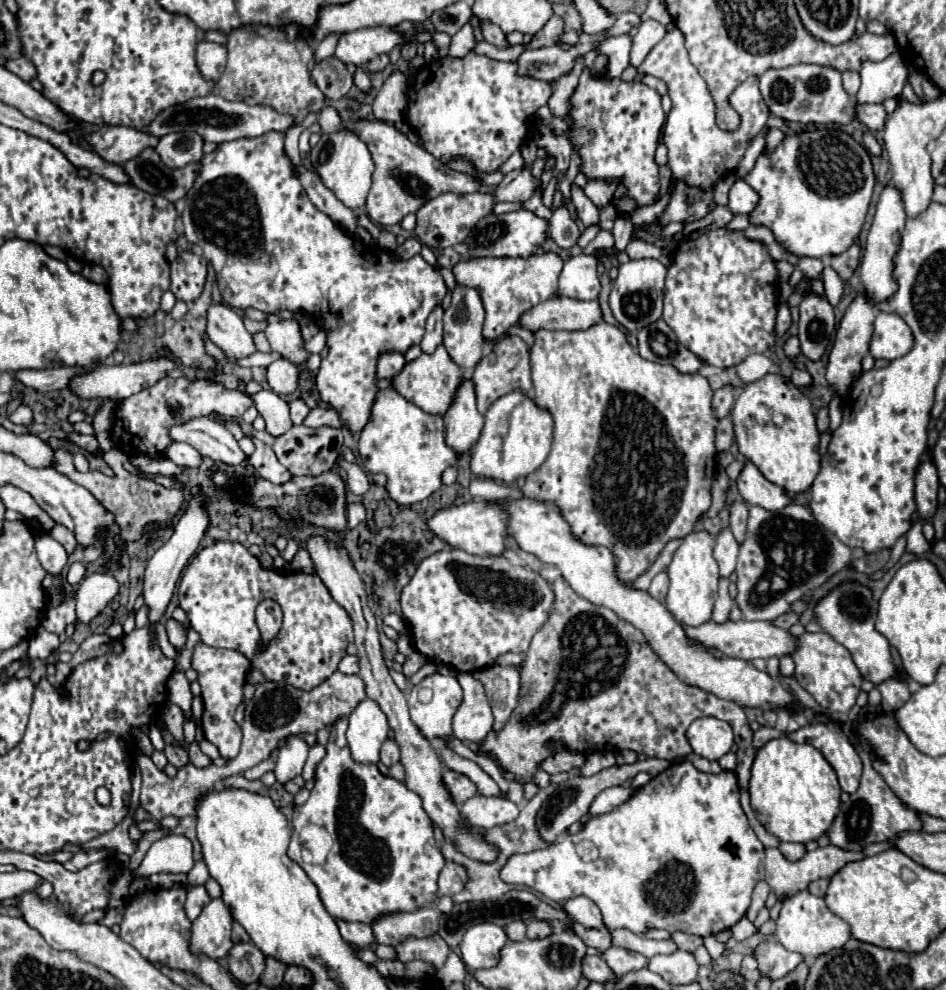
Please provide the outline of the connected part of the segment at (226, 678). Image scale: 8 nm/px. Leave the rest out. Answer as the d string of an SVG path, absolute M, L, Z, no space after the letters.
M198 642L192 652L192 668L198 672L198 684L202 688L204 738L210 740L214 746L218 746L220 756L232 760L240 752L240 726L234 722L234 712L236 712L236 706L242 702L242 688L250 672L250 662L244 654L236 650L212 648Z

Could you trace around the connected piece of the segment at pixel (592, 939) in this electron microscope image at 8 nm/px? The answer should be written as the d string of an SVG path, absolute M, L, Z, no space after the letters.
M576 920L570 922L570 930L590 948L596 948L600 954L612 946L612 934L606 930L596 930L596 928L586 928L578 924Z

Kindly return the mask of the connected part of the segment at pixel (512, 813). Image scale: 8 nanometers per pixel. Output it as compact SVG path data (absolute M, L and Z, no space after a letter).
M482 794L466 800L462 804L462 816L468 820L470 826L474 828L482 828L482 830L490 830L494 826L512 822L518 818L518 806L514 802L510 802L504 796L498 798L486 798Z

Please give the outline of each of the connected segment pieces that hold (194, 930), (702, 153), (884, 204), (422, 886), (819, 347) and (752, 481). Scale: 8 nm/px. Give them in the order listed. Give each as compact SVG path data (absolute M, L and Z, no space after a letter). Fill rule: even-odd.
M218 898L212 900L200 916L190 926L190 950L192 954L208 956L214 960L220 960L226 956L232 948L230 940L230 928L232 928L232 914L226 908L226 904Z
M678 28L668 32L650 50L650 54L638 66L638 74L652 74L652 76L664 80L668 86L668 96L672 100L672 110L668 112L666 122L664 122L662 142L668 148L666 166L672 170L674 190L672 190L672 196L670 196L666 210L662 212L662 216L656 222L660 226L666 226L670 222L682 222L682 224L696 222L696 220L704 218L710 210L716 208L716 202L714 202L716 182L740 164L750 142L766 126L770 112L768 112L766 102L760 96L758 78L750 76L730 96L730 104L740 114L742 122L734 132L724 132L716 126L714 100L708 92L704 78L692 66L688 52L684 48L684 36L680 34Z
M886 186L884 192L880 194L876 214L874 214L874 222L872 222L872 228L870 228L870 234L868 234L868 240L866 240L862 264L858 268L866 296L874 304L884 302L886 298L890 298L896 292L896 280L892 278L892 270L894 270L894 256L896 256L896 250L900 246L900 236L902 236L904 224L906 224L906 212L904 212L902 196L894 186Z
M342 716L332 724L330 740L326 744L326 756L318 762L314 778L316 784L310 790L310 798L306 804L294 808L292 818L292 842L288 848L288 856L298 862L304 872L312 878L312 882L320 890L320 898L334 920L344 922L364 922L372 924L380 914L390 912L412 912L424 908L438 898L438 874L444 866L444 856L434 840L432 820L422 808L420 796L404 786L404 782L384 776L376 764L358 764L350 756L350 748L346 742L348 718ZM308 824L322 826L332 836L334 844L324 864L308 864L300 856L300 830Z
M808 292L800 304L798 328L802 354L812 362L822 360L836 330L834 308L830 306L830 302Z
M746 462L736 484L748 504L756 504L766 510L782 510L792 502L792 498L780 486L766 480L752 462Z

